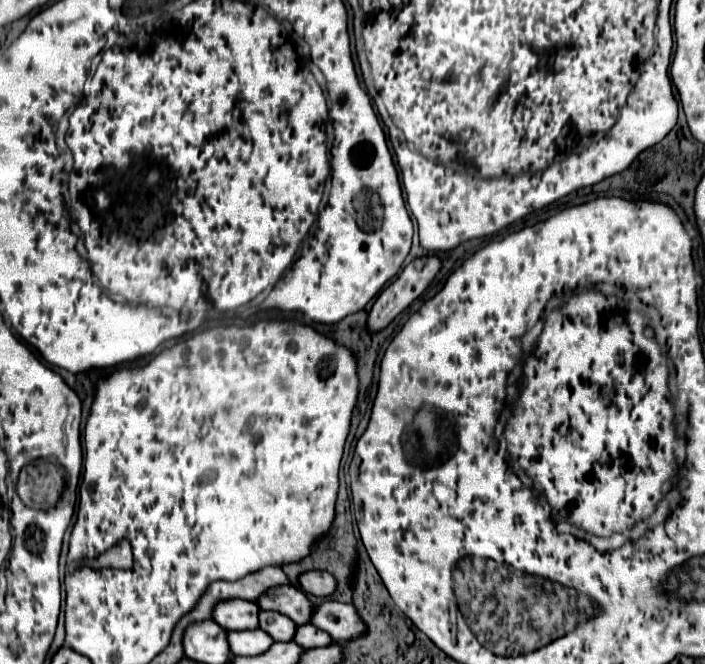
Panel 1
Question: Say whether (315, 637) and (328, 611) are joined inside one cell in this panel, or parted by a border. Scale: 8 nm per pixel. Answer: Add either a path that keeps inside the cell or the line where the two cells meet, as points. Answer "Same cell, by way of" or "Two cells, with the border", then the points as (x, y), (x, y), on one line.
Two cells, with the border (311, 623), (313, 624), (313, 626), (316, 626), (317, 628), (320, 628), (321, 630), (325, 630), (325, 632), (328, 632), (334, 641)

